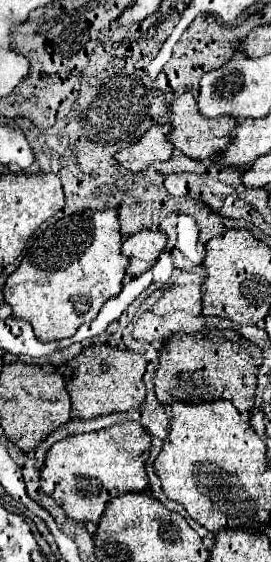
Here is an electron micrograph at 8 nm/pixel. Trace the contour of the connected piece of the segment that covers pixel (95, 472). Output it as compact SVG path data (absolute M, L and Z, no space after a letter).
M139 423L111 425L101 431L73 435L47 451L41 469L43 491L59 503L77 523L99 523L111 499L125 493L143 493L149 487L145 463L151 451L151 435Z

